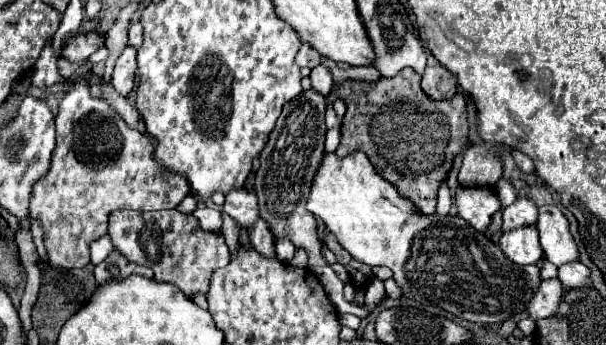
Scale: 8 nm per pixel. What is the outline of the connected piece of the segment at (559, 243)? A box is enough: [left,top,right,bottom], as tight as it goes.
[536,207,580,267]

